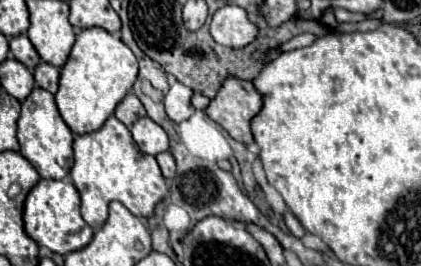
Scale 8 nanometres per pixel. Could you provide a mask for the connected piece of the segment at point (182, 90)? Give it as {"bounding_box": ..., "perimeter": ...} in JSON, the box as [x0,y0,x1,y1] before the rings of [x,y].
{"bounding_box":[164,83,196,123],"perimeter":[[[174,83],[170,87],[170,91],[166,93],[164,97],[164,105],[166,105],[166,115],[174,121],[174,123],[180,123],[184,119],[188,119],[196,109],[192,107],[190,103],[190,97],[192,97],[192,89],[182,85],[182,83]]]}

